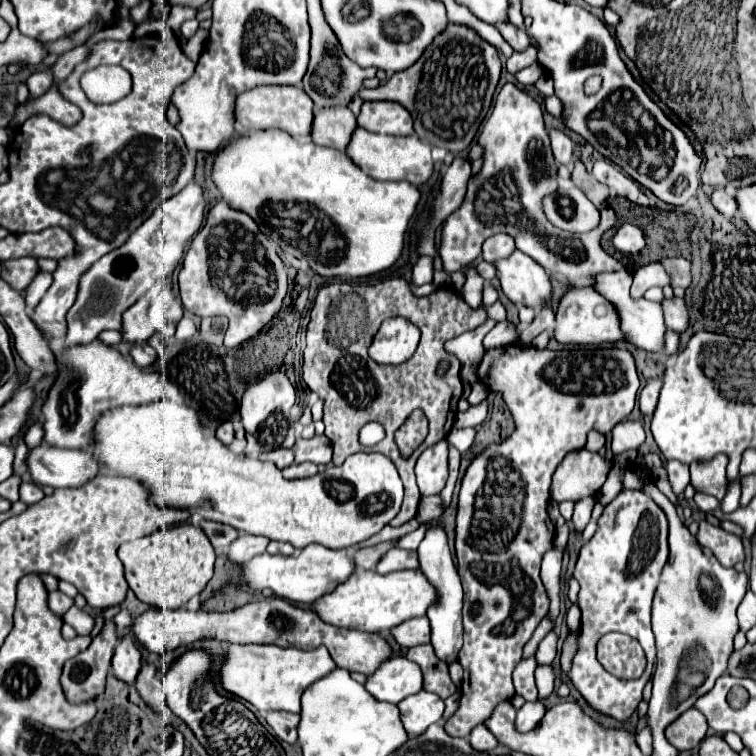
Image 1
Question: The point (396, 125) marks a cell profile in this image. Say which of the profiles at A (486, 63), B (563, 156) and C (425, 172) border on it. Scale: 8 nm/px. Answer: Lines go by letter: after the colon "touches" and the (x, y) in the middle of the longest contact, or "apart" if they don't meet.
A: touches (400, 105)
B: apart
C: touches (385, 133)

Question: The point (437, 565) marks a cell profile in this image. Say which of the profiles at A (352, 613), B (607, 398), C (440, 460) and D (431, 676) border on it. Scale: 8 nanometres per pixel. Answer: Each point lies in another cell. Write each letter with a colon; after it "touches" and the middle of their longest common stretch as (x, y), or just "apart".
A: touches (434, 587)
B: touches (461, 606)
C: apart
D: touches (437, 655)

